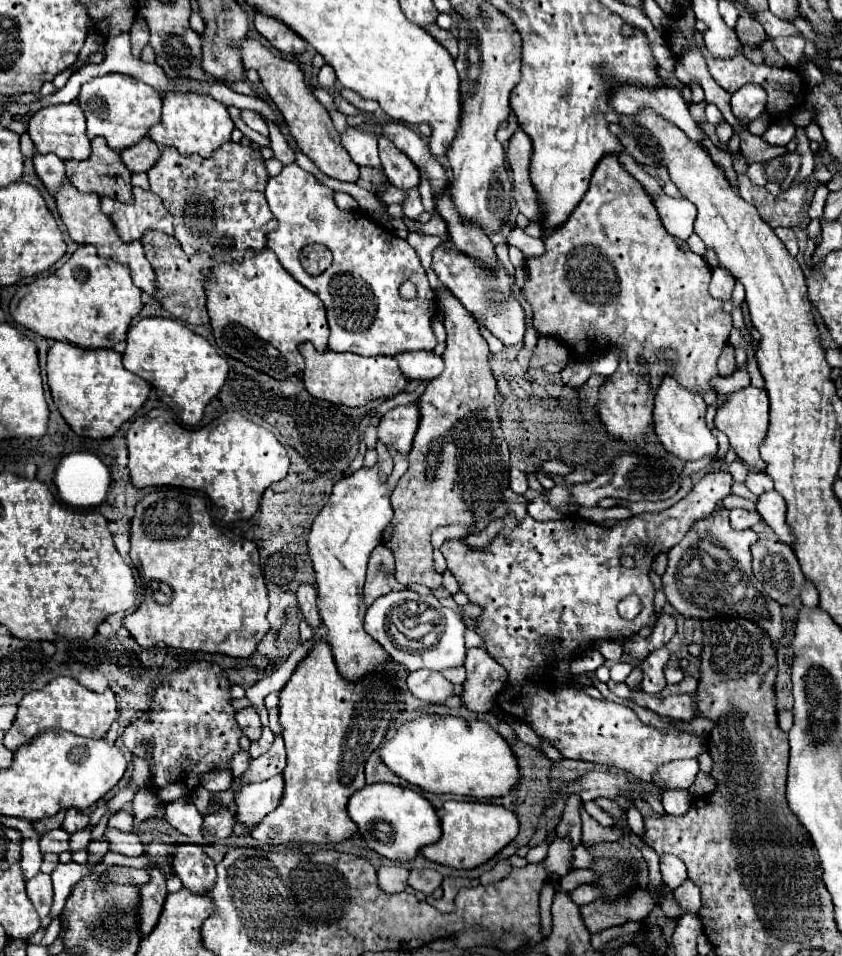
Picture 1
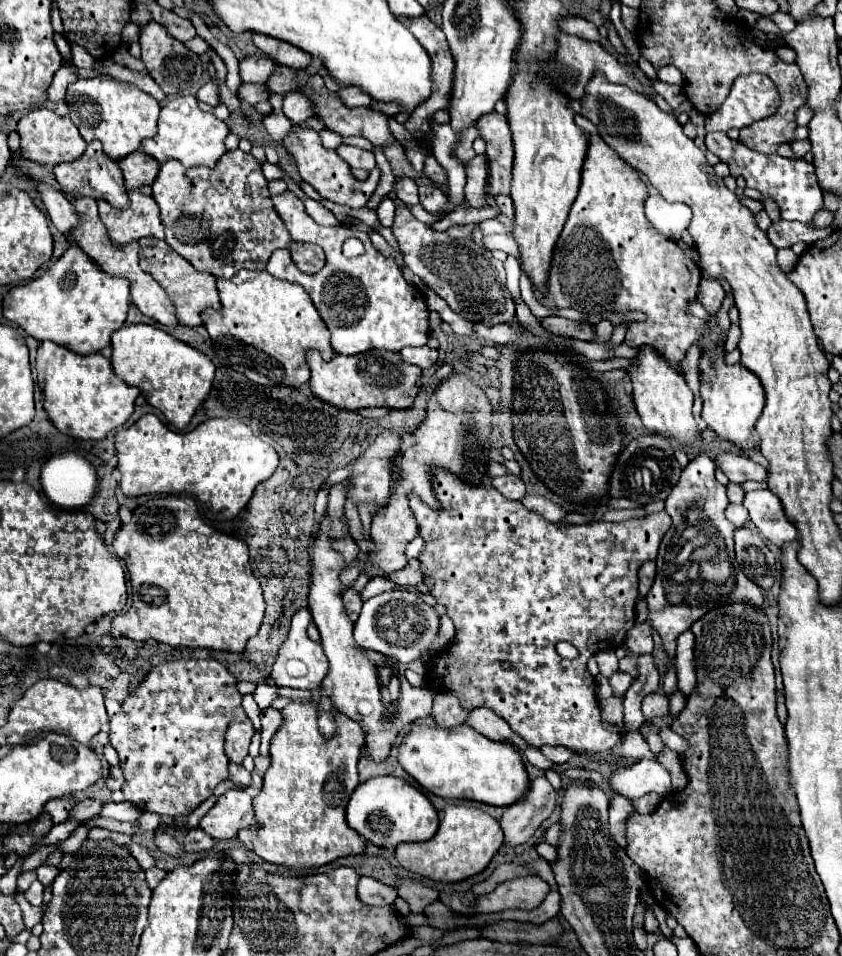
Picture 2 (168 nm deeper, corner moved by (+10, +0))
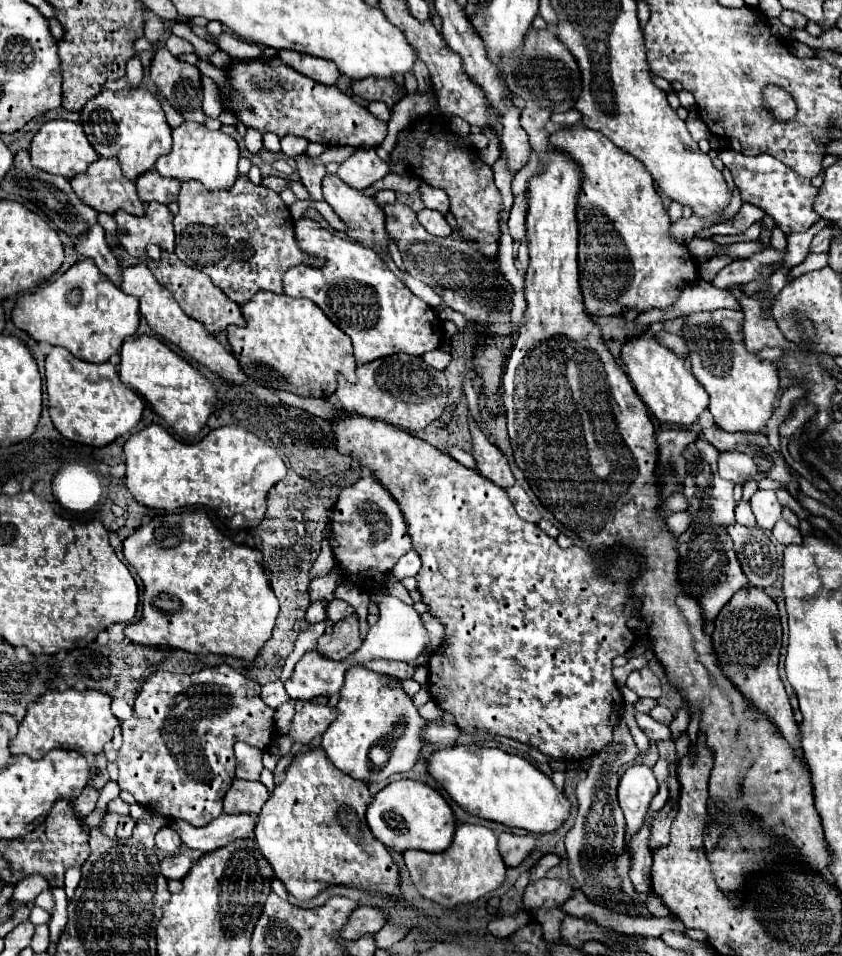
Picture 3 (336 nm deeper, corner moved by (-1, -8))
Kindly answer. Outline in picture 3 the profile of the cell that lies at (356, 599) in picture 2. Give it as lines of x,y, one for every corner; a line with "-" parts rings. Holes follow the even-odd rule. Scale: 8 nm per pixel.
350,615
334,625
332,635
322,635
316,643
316,651
322,653
322,657
330,657
334,661
346,659
362,645
360,631
358,631
358,617

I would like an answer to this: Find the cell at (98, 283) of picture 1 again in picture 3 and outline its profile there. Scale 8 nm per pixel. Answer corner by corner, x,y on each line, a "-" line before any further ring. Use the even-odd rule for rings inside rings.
80,259
42,291
22,295
12,309
12,323
32,339
60,345
88,363
106,363
116,355
124,339
138,331
138,321
136,297
122,293
110,283
92,259

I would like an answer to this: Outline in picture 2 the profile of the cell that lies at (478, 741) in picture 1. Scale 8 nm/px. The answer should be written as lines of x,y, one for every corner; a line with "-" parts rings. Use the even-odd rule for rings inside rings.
465,723
455,729
415,725
399,743
397,761
425,791
445,799
469,799
507,807
529,789
521,755
511,745
491,741

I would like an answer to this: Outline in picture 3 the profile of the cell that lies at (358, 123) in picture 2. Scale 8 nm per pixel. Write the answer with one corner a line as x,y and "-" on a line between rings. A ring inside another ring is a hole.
280,59
262,61
232,61
226,69
226,89
230,89
232,109
246,127
264,133
276,133
278,137
296,135
312,143
324,145
348,145
348,147
378,147
386,137
386,123
376,119
366,107
358,105
342,93
338,87
322,85
292,67
286,67

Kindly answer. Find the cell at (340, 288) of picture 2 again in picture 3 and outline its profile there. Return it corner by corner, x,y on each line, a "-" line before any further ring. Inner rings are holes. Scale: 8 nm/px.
298,219
294,231
304,253
328,261
328,273
316,273
310,265
292,267
284,275
284,293
314,301
352,339
358,365
394,353
422,355
440,347
444,331
436,311
410,293
372,249
342,241
312,219

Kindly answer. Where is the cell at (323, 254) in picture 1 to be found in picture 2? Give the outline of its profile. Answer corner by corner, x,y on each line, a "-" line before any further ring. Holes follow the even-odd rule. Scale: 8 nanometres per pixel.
227,151
213,169
209,167
183,167
179,161
165,161
159,167
159,173
151,185
153,199
157,201
161,209
161,219
165,223
165,241
173,251
177,251
181,257
185,257
195,269
207,271
215,277
231,279
235,271
239,269
265,269
267,259
271,257
271,251
279,247
290,246
292,261
301,271
307,274
317,273
325,265
325,253
319,245
311,243
292,243
289,233
279,219
279,215
273,209
271,193
267,189
267,179
263,177
259,161
241,151

